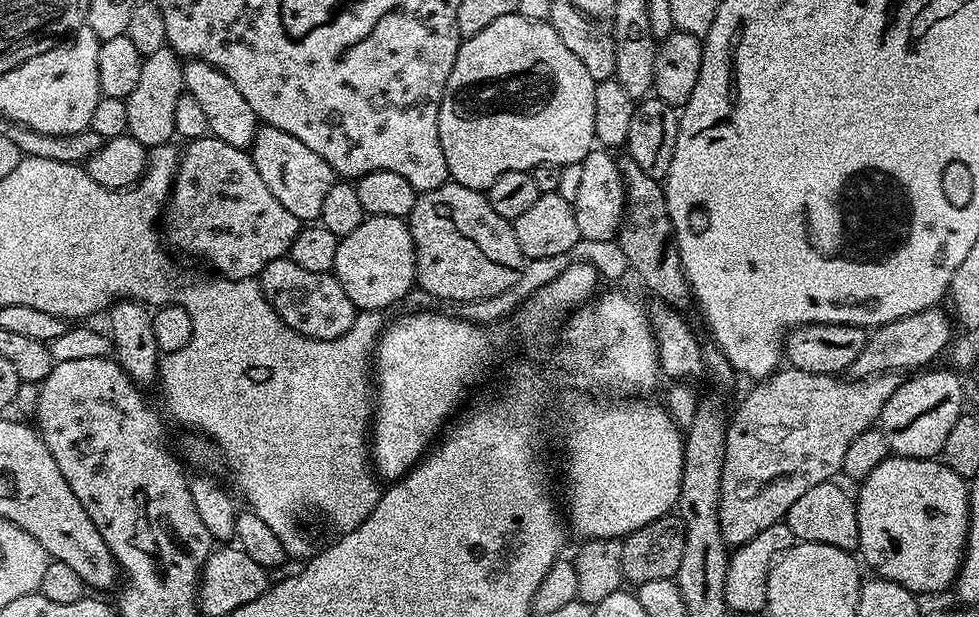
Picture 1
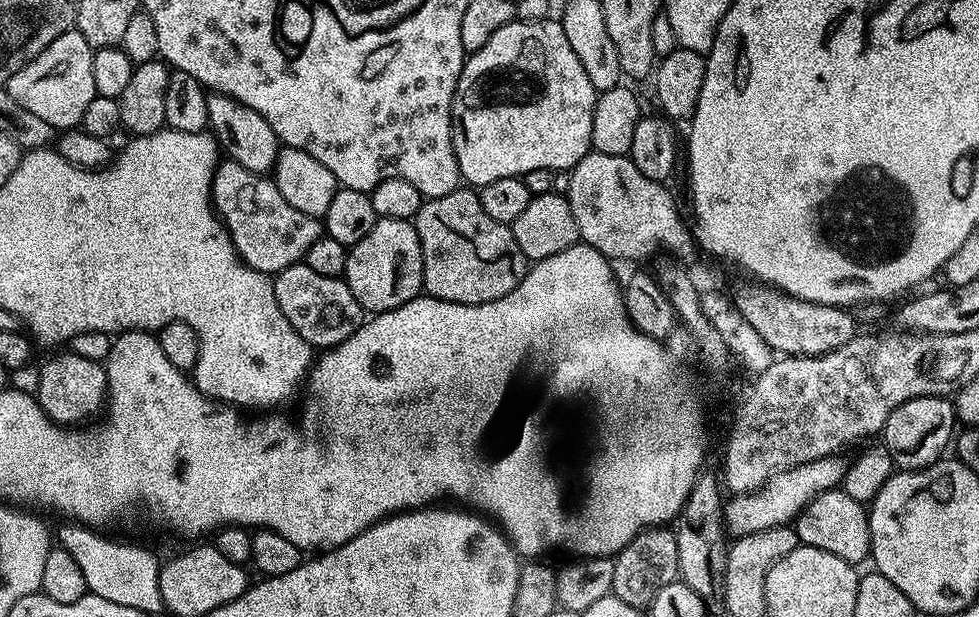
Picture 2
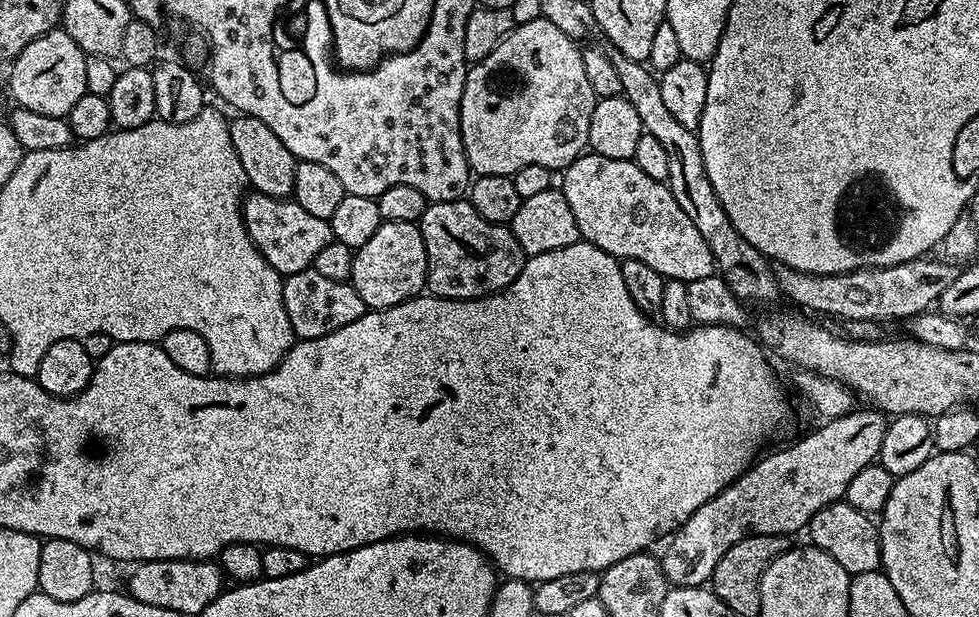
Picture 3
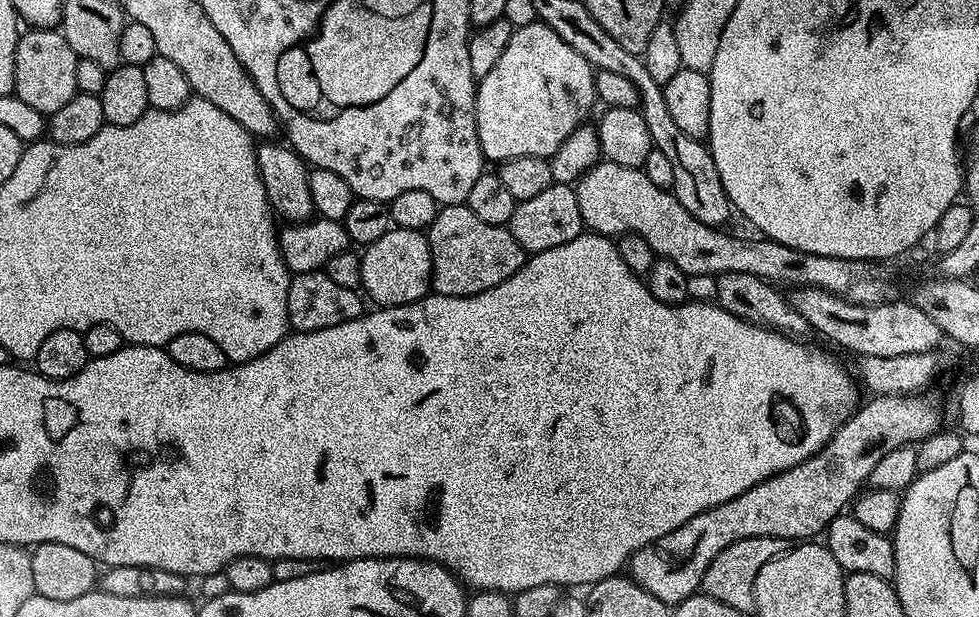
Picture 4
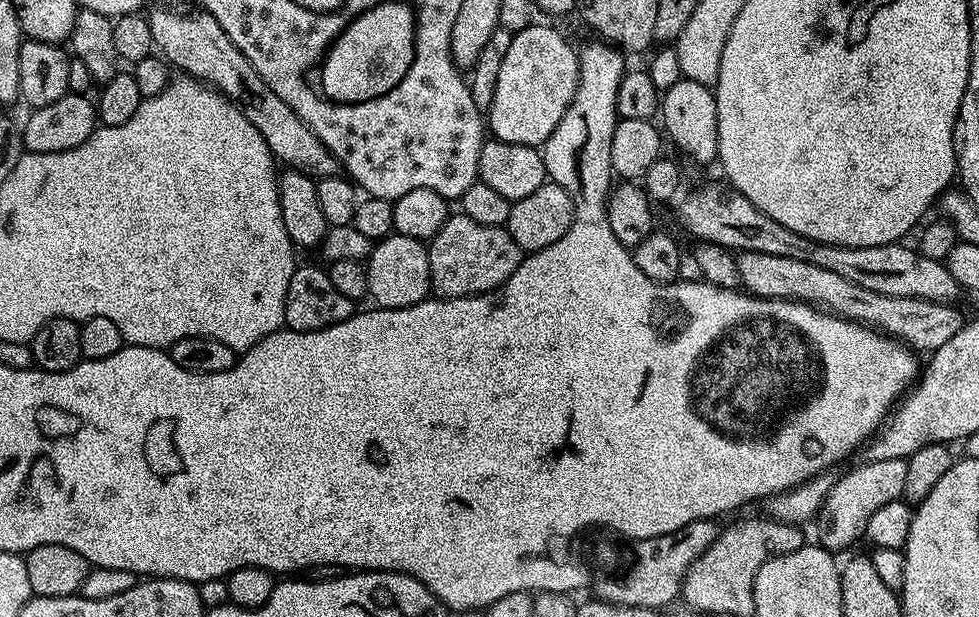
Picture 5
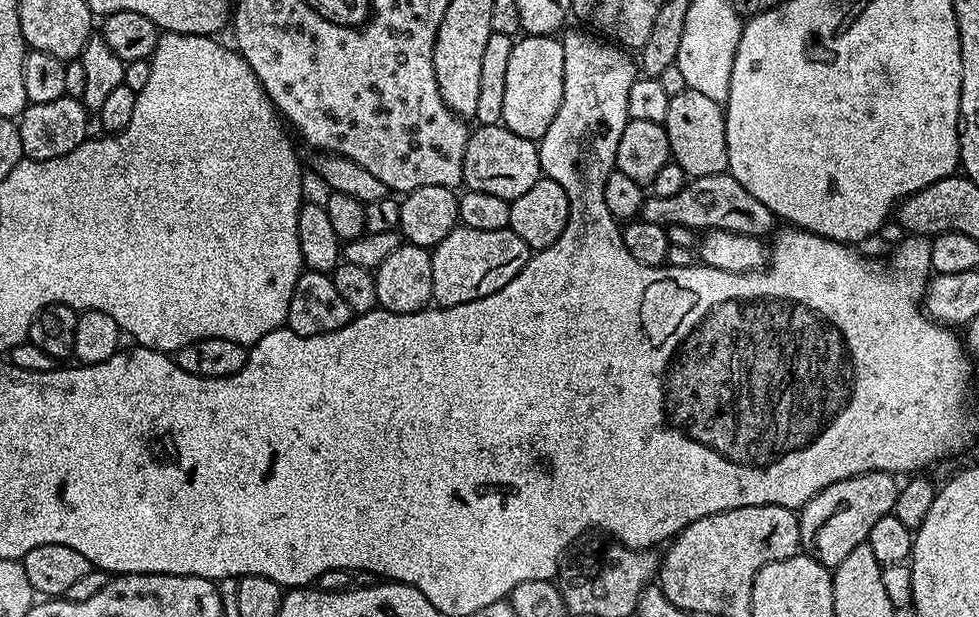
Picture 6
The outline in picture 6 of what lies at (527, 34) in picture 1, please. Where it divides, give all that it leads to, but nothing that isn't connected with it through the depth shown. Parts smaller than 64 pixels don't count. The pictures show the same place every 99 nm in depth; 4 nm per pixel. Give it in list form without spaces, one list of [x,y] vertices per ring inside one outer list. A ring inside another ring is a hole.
[[[521,35],[513,43],[510,50],[510,63],[506,66],[506,91],[502,101],[502,123],[514,134],[522,134],[527,140],[540,141],[550,130],[550,122],[554,122],[554,114],[558,114],[558,106],[562,106],[564,93],[564,71],[566,58],[562,54],[562,43],[555,35],[530,36]]]

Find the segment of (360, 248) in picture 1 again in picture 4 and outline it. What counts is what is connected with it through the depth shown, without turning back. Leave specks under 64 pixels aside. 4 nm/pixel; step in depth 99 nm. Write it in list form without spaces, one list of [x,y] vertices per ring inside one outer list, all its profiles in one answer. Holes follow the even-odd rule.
[[[395,226],[388,229],[378,242],[367,245],[363,249],[360,261],[362,262],[362,288],[373,305],[386,308],[397,308],[403,304],[412,304],[423,296],[429,295],[432,287],[432,255],[428,245],[428,237],[418,230],[406,230]]]

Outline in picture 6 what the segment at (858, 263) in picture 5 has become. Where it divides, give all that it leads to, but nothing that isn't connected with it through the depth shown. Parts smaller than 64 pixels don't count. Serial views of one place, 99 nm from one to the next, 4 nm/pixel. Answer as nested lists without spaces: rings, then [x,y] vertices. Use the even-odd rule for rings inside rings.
[[[728,172],[689,179],[688,184],[682,186],[682,190],[678,190],[678,194],[672,195],[671,198],[649,195],[638,216],[646,222],[665,226],[677,224],[695,230],[730,230],[730,234],[761,238],[767,237],[773,231],[774,223],[772,211],[762,206],[762,202],[758,202],[758,198],[754,198],[754,194],[750,194],[750,190],[746,190],[746,186],[742,186],[742,182],[735,180]]]

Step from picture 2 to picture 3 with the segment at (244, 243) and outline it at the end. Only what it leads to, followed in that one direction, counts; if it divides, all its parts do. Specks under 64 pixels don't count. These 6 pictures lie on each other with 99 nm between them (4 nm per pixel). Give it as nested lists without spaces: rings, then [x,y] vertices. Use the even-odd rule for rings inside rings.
[[[253,191],[245,195],[242,207],[244,225],[250,238],[262,258],[266,258],[266,262],[270,262],[270,266],[278,270],[283,277],[311,268],[314,258],[318,258],[318,253],[333,241],[331,223],[302,210],[302,206],[298,206],[295,199],[279,200]]]

